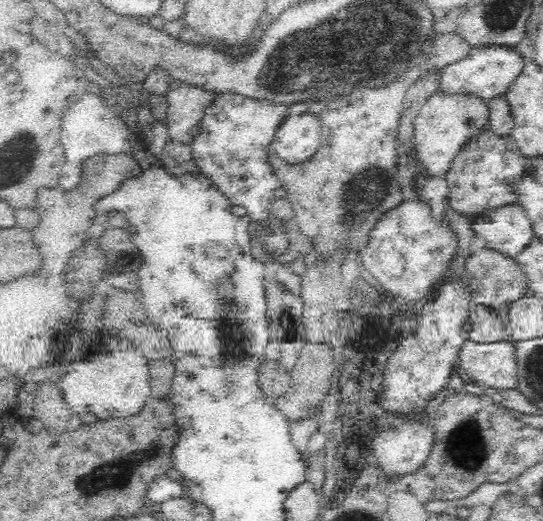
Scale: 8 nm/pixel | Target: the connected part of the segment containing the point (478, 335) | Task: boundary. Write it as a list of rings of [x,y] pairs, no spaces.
[[[470,301],[468,309],[471,317],[469,340],[479,344],[509,340],[506,320],[496,310],[489,310],[487,306],[473,301]]]

